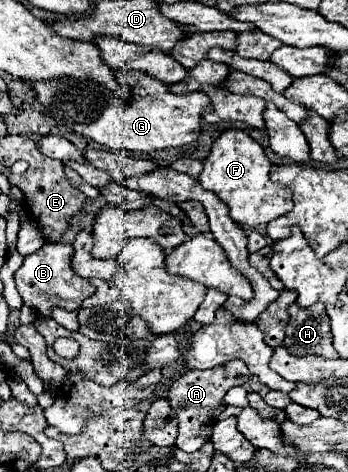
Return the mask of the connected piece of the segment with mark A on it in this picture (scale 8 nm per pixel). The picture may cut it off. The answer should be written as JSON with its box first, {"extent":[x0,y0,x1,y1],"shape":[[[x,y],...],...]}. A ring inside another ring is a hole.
{"extent":[169,359,251,453],"shape":[[[239,359],[229,361],[227,365],[221,365],[221,367],[207,369],[207,371],[187,371],[185,375],[181,375],[169,389],[169,403],[177,411],[177,419],[179,419],[179,435],[177,435],[175,447],[181,451],[193,453],[203,443],[207,443],[219,413],[225,409],[225,403],[223,403],[225,393],[231,387],[243,385],[245,381],[249,381],[249,377],[251,373],[247,365]]]}

